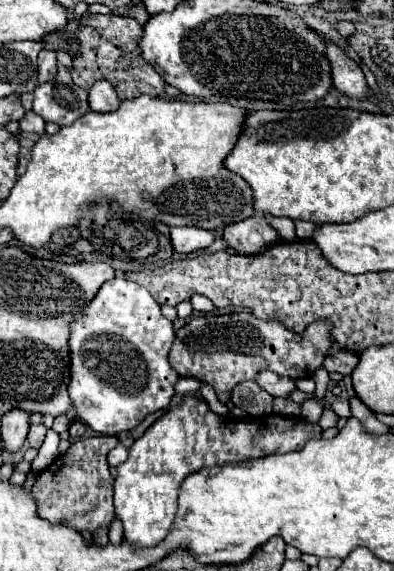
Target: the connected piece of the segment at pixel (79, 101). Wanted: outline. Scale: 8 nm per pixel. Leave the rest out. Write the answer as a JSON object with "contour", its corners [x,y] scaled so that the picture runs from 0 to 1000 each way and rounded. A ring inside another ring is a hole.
{"contour":[[[147,88],[142,102],[147,102],[147,130],[137,133],[137,140],[91,151],[81,193],[112,214],[173,221],[223,196],[223,161],[198,154],[178,137],[178,116],[183,116],[178,95]]]}

